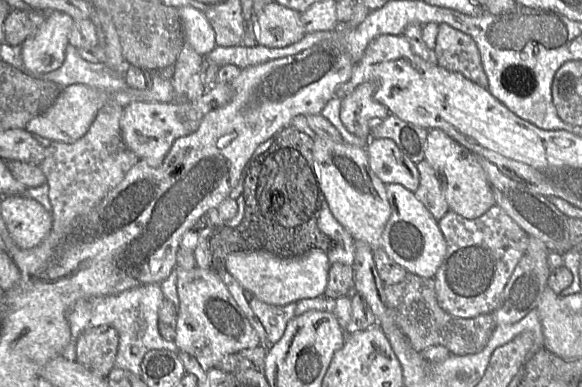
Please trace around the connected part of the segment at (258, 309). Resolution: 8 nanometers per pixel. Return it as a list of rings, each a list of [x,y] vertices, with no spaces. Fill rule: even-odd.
[[[246,290],[245,295],[253,312],[265,328],[268,343],[278,342],[282,338],[288,322],[295,316],[296,303],[275,306],[259,300]]]

